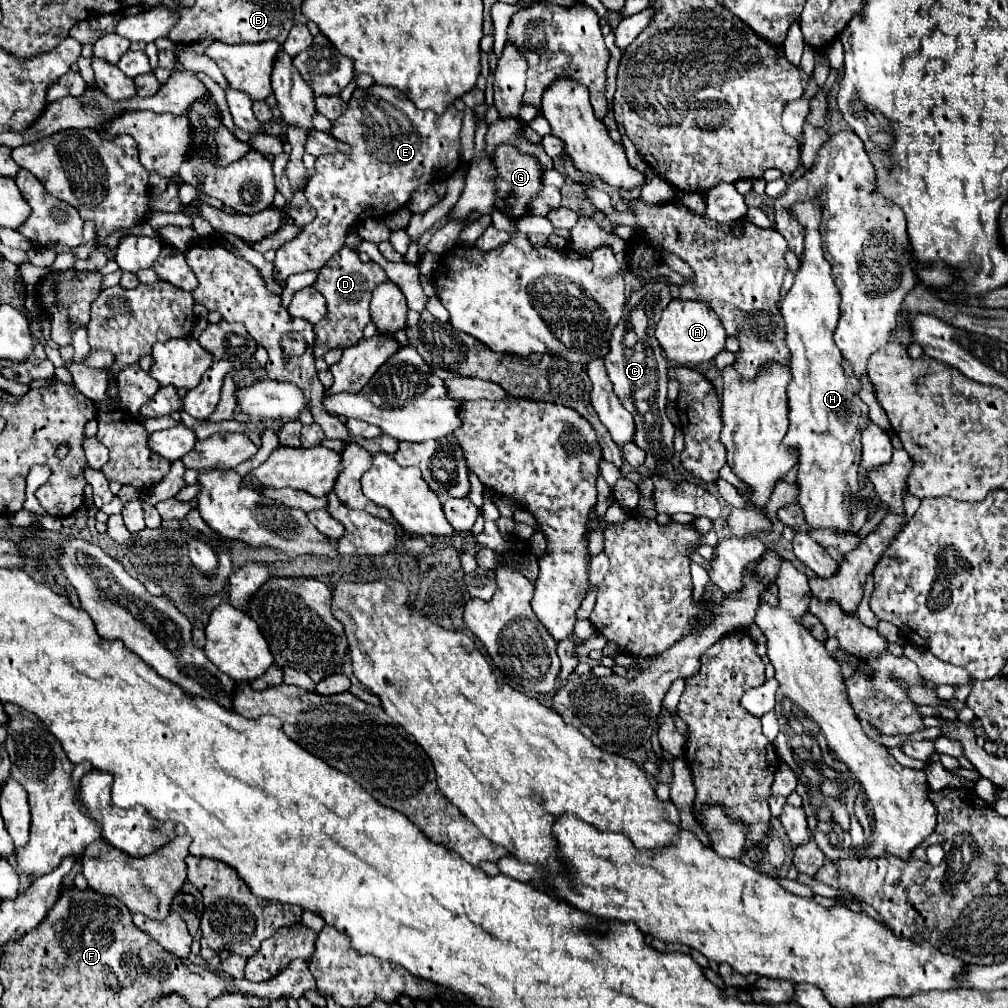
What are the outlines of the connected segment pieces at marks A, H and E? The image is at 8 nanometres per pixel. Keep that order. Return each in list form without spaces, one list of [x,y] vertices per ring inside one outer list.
[[[672,299],[670,305],[662,313],[662,319],[656,325],[656,339],[666,353],[666,359],[670,359],[678,365],[694,367],[698,363],[712,361],[724,349],[726,337],[728,335],[726,335],[724,327],[720,325],[718,317],[712,313],[712,309],[698,301]]]
[[[806,201],[806,203],[796,203],[790,207],[790,213],[802,221],[802,227],[806,227],[806,239],[804,239],[804,251],[800,257],[800,267],[794,275],[794,285],[786,293],[786,297],[780,303],[780,313],[786,323],[786,345],[792,355],[792,381],[788,385],[788,407],[790,407],[790,429],[786,433],[784,445],[798,455],[798,475],[796,475],[796,485],[798,485],[798,499],[796,503],[800,505],[806,523],[810,529],[832,529],[836,535],[844,533],[854,533],[862,529],[862,525],[868,521],[868,505],[860,497],[860,487],[858,487],[858,461],[860,461],[860,437],[862,429],[868,419],[868,405],[860,399],[860,381],[854,377],[850,365],[842,359],[840,349],[836,347],[832,335],[838,325],[840,317],[840,295],[838,287],[832,281],[832,271],[830,263],[824,259],[822,251],[822,239],[818,231],[818,201]]]
[[[372,85],[368,89],[356,89],[348,109],[338,121],[332,121],[332,129],[328,131],[338,141],[346,141],[352,147],[352,153],[332,153],[320,155],[314,163],[314,175],[306,183],[304,195],[308,203],[316,209],[316,219],[302,227],[302,231],[288,243],[284,243],[276,251],[274,259],[274,275],[278,281],[286,281],[292,273],[304,273],[322,269],[338,249],[344,247],[344,239],[350,227],[360,225],[366,219],[384,219],[396,211],[400,211],[412,197],[412,193],[420,185],[432,185],[436,181],[444,181],[454,175],[460,167],[460,127],[462,127],[462,113],[452,107],[442,117],[430,113],[430,109],[422,111],[412,101],[406,101],[398,89]]]

